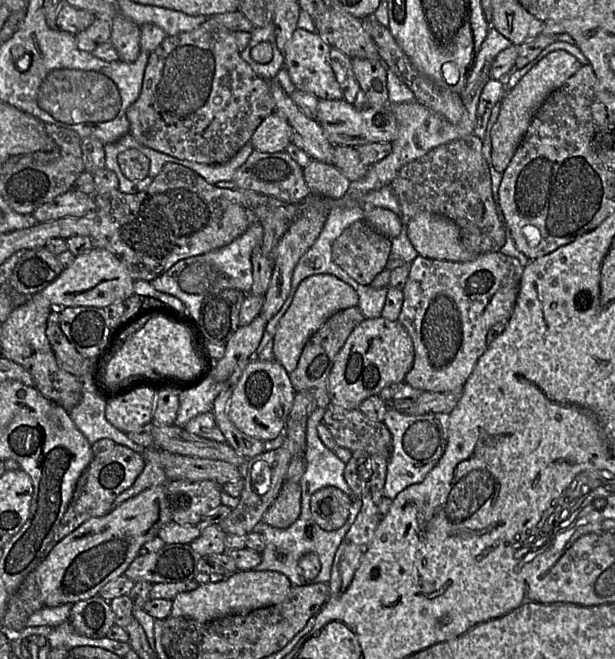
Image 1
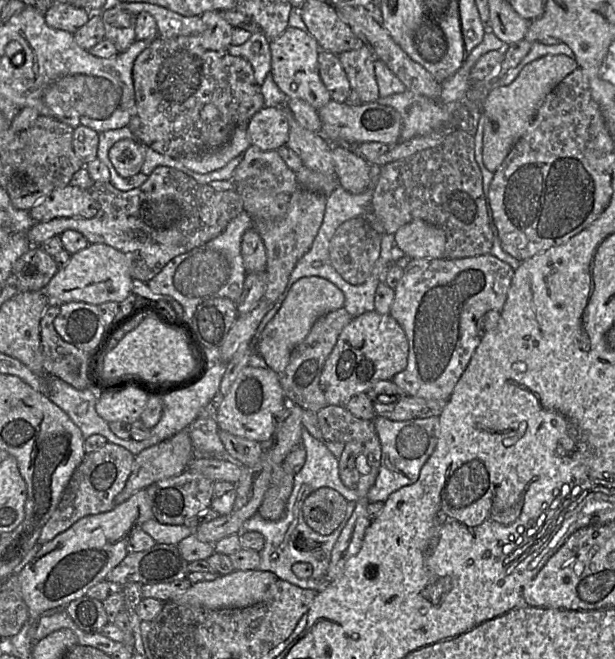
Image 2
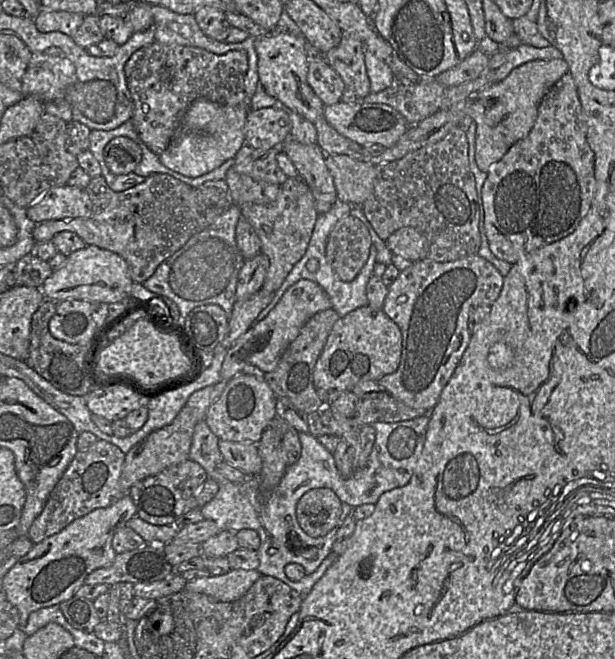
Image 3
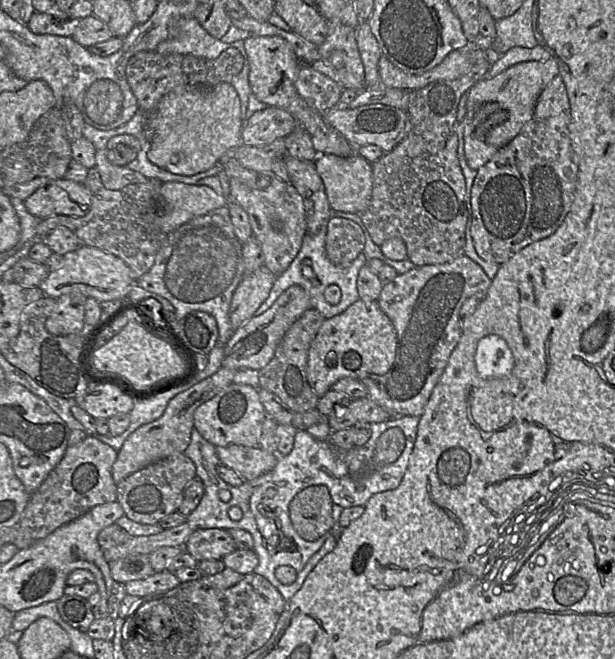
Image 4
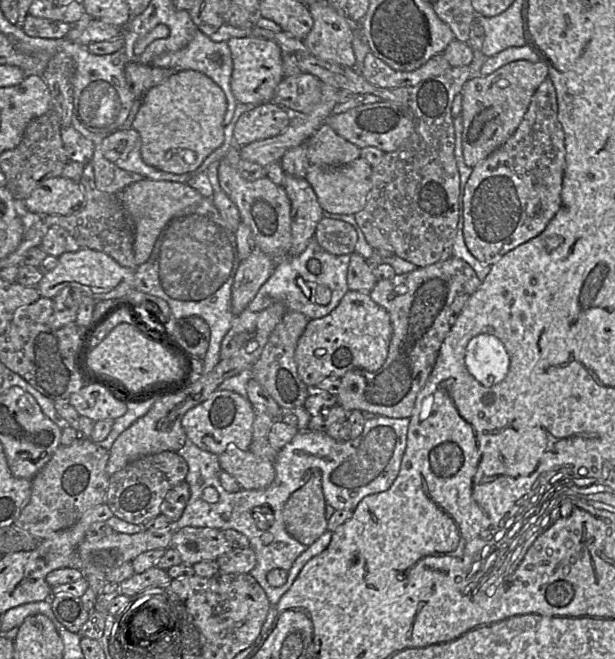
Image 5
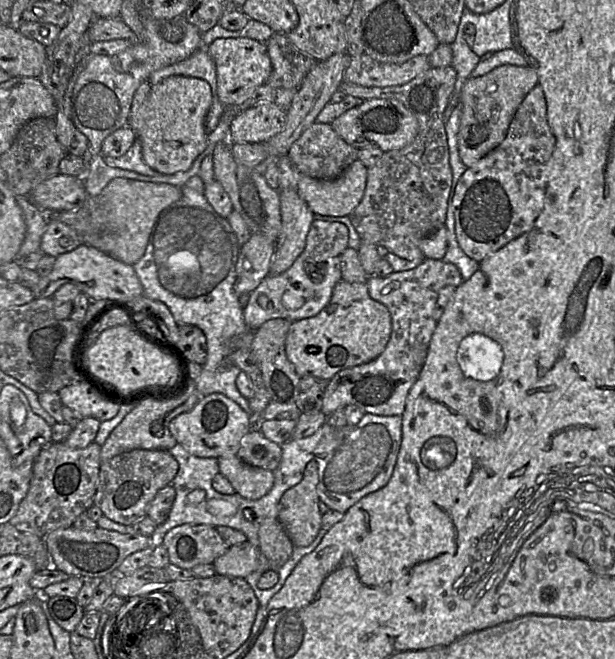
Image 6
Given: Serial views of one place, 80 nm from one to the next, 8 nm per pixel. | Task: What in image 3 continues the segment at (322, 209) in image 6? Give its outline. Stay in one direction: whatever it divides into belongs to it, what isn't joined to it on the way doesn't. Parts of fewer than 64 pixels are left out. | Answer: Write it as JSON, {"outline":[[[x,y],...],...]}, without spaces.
{"outline":[[[329,154],[325,163],[333,177],[337,200],[361,207],[373,192],[376,167],[343,154]]]}

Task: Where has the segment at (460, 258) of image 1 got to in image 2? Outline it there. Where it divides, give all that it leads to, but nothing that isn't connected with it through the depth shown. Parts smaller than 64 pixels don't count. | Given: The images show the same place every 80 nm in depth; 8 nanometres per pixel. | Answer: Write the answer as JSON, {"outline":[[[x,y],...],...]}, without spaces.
{"outline":[[[416,219],[394,234],[396,245],[411,259],[445,259],[446,234],[443,229]]]}

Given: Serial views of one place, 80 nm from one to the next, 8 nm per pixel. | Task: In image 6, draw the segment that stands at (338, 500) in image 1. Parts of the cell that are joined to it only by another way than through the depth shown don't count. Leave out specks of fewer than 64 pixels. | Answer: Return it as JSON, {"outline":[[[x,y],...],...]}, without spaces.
{"outline":[[[310,461],[301,482],[286,490],[279,501],[278,520],[294,547],[310,545],[321,530],[325,511],[317,494],[318,480],[317,464]]]}

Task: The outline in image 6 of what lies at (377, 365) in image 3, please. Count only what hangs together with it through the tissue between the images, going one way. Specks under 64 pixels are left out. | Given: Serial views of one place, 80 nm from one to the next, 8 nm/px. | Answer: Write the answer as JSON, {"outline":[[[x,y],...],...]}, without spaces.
{"outline":[[[341,280],[333,288],[329,303],[316,316],[292,322],[285,352],[299,377],[330,380],[344,369],[376,359],[385,350],[391,330],[388,309],[369,296],[367,284]]]}

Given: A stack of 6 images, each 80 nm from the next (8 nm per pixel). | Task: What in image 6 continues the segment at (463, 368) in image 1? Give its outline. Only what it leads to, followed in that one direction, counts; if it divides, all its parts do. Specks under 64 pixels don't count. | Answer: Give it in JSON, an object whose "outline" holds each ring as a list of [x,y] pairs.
{"outline":[[[425,259],[417,267],[402,272],[392,272],[379,278],[370,275],[367,280],[369,296],[383,304],[391,316],[391,335],[385,350],[373,361],[344,369],[332,377],[322,392],[321,412],[326,415],[348,405],[357,406],[364,413],[379,416],[401,416],[405,410],[406,399],[411,387],[417,381],[427,357],[429,343],[445,306],[455,289],[464,282],[459,269],[452,263],[436,259]]]}

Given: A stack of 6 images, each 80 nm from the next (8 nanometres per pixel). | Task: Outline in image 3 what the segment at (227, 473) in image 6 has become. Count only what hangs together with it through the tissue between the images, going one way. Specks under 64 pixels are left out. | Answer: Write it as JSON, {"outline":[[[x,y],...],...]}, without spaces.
{"outline":[[[219,440],[218,447],[226,463],[241,470],[247,476],[259,475],[262,459],[256,443]]]}

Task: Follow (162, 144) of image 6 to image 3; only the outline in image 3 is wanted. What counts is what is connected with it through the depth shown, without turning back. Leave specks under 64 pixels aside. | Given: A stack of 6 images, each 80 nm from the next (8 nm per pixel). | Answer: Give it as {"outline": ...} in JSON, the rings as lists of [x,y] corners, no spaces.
{"outline":[[[246,94],[245,101],[237,106],[222,106],[209,100],[194,102],[184,114],[169,146],[159,155],[160,162],[170,170],[191,178],[213,171],[225,161],[233,159],[245,145],[244,127],[249,111],[249,100]]]}

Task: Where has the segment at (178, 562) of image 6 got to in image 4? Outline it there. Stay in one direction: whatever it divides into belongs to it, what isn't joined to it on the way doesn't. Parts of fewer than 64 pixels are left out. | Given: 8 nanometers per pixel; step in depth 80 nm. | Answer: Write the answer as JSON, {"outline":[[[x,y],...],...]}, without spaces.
{"outline":[[[196,529],[183,546],[198,562],[222,560],[237,548],[229,532],[224,529]]]}

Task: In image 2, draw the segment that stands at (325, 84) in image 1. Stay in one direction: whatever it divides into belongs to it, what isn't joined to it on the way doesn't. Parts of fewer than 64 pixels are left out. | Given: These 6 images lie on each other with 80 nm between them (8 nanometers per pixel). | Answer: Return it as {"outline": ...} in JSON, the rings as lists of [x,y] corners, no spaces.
{"outline":[[[288,27],[278,38],[269,42],[269,49],[270,76],[288,98],[304,100],[317,110],[332,100],[319,75],[318,56],[321,49],[312,35],[301,29]]]}

